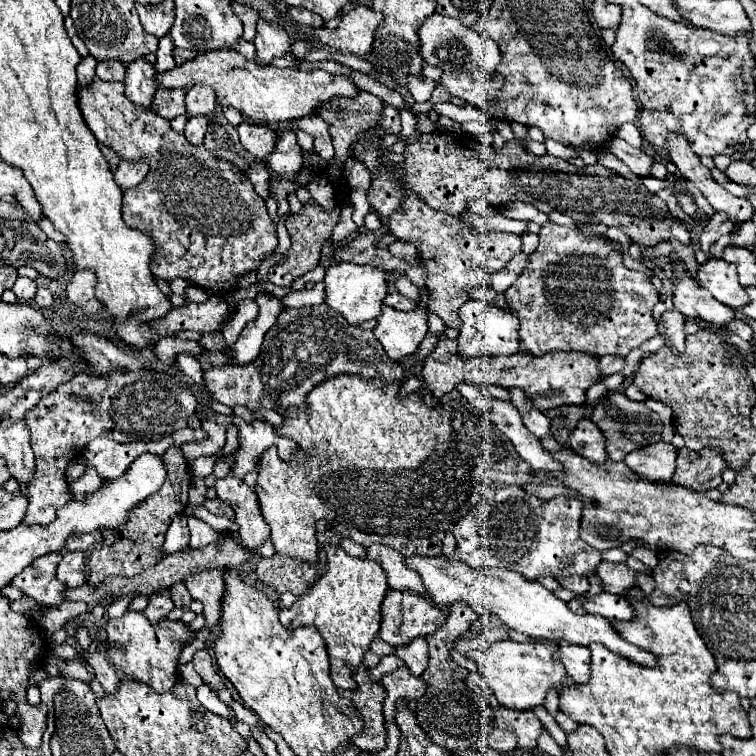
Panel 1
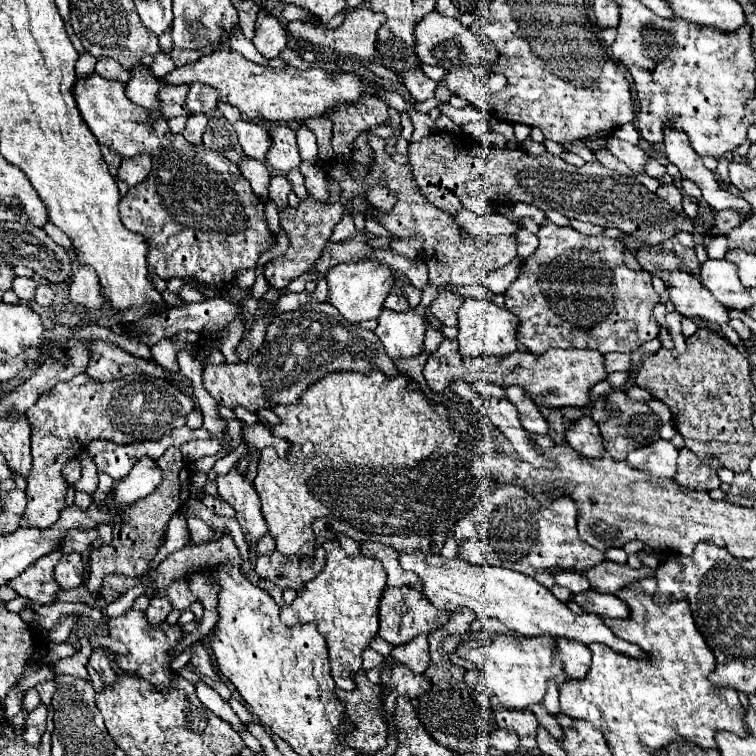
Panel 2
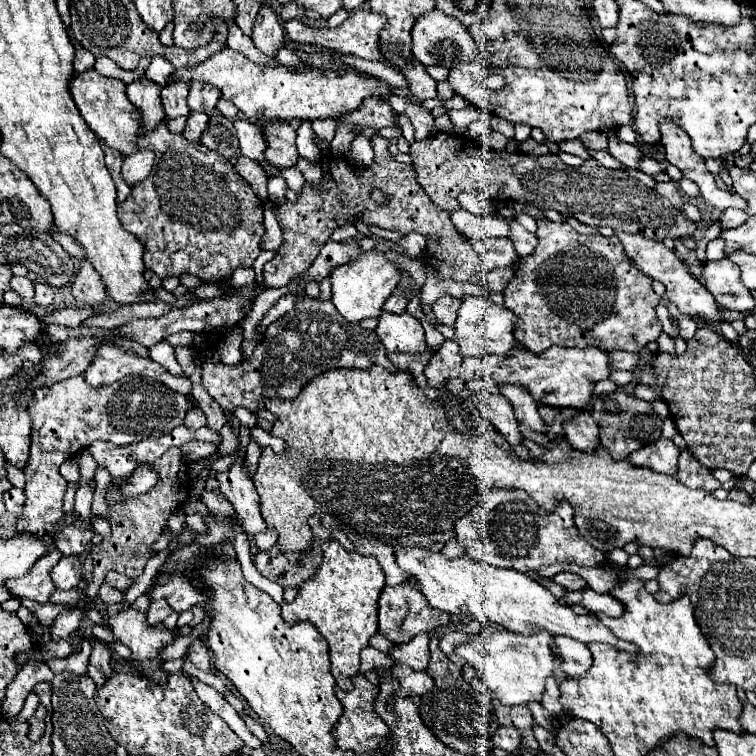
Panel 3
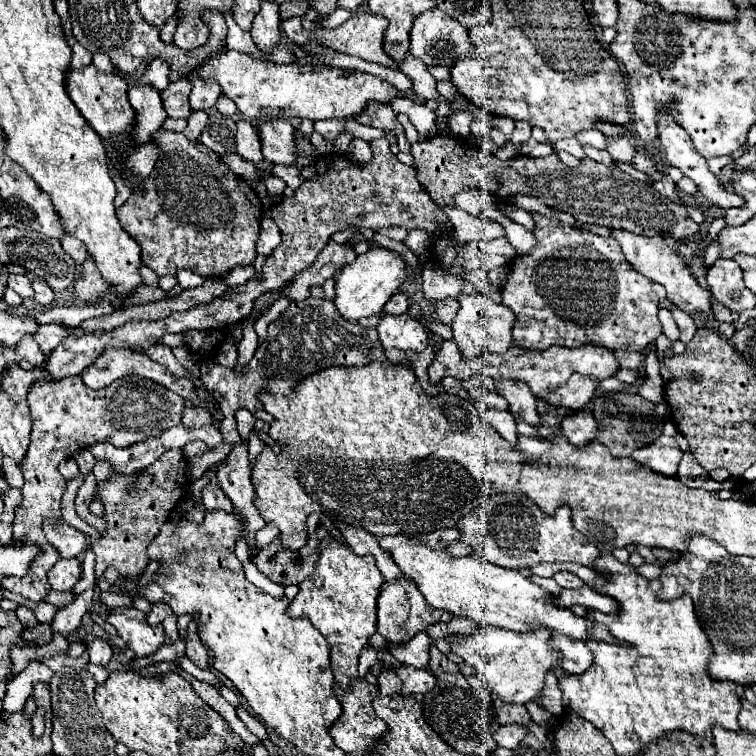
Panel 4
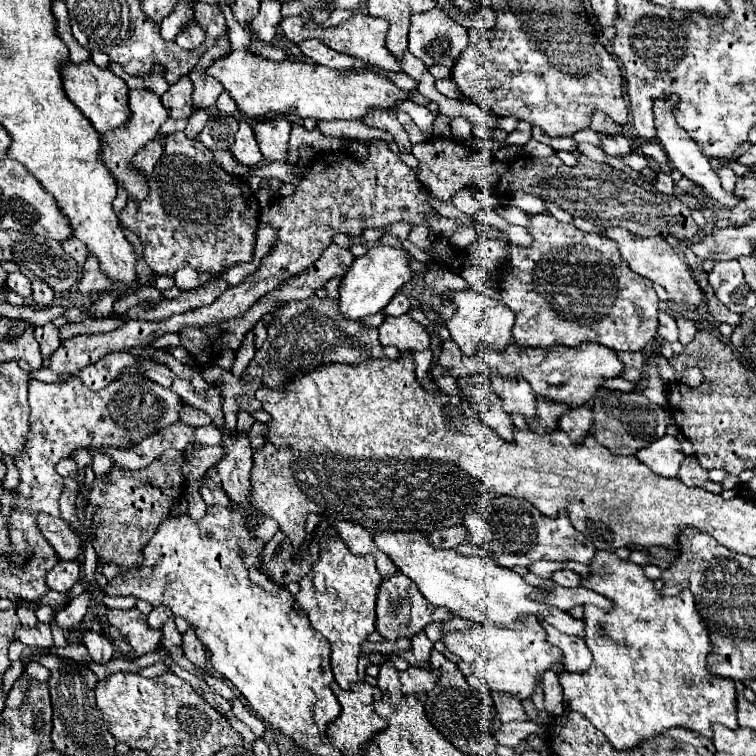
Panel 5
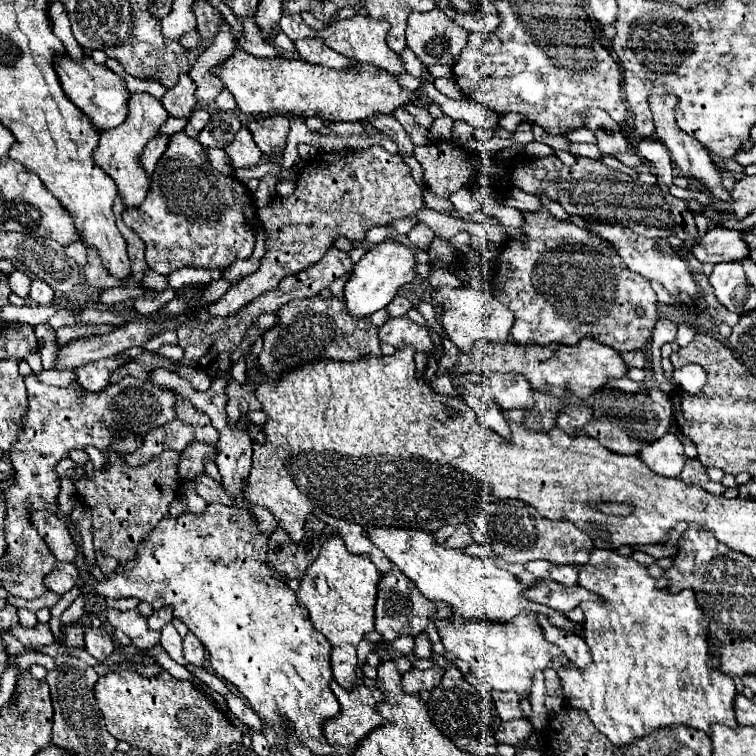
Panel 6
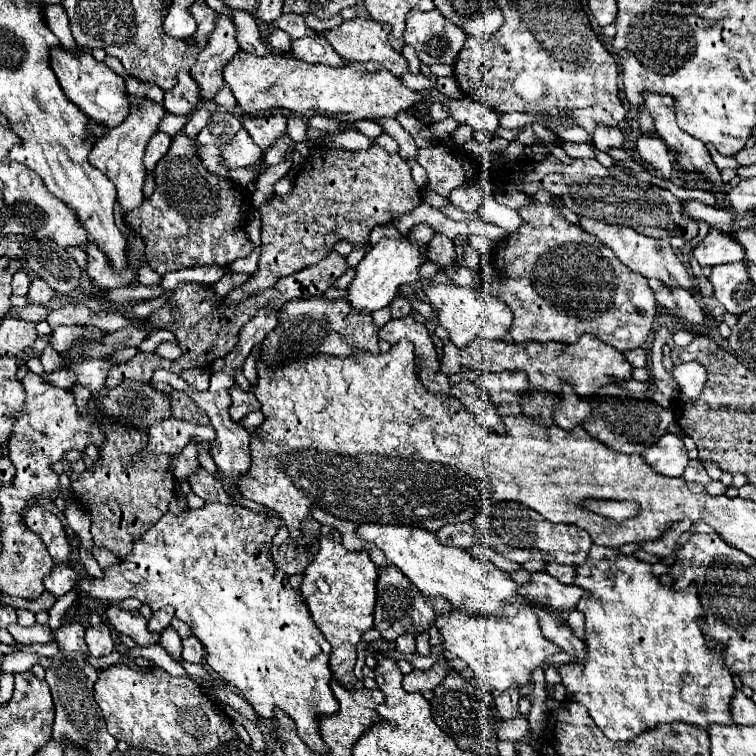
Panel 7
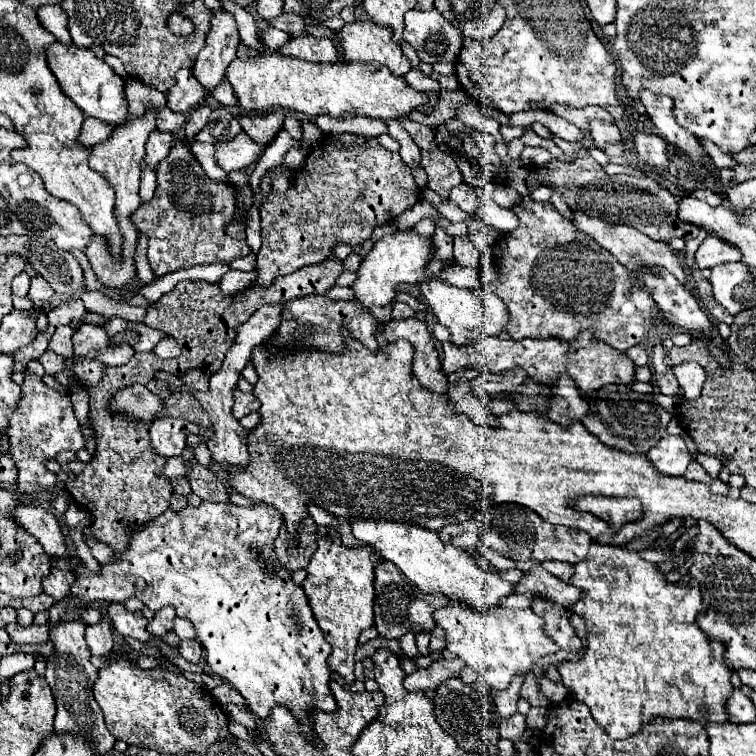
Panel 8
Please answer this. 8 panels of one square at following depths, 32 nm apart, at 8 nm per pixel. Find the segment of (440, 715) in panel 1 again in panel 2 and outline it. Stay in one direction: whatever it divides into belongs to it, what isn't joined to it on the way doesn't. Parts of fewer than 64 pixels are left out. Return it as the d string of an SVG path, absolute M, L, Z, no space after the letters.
M460 610L450 614L450 620L446 626L438 628L434 634L428 636L430 644L430 666L424 672L430 680L430 690L418 698L416 714L420 718L420 724L424 730L444 748L454 752L484 752L484 736L492 734L496 730L496 720L492 720L492 704L490 698L484 694L476 694L470 686L464 682L466 668L460 668L452 664L448 652L442 648L442 642L452 634L466 634L470 630L470 624L476 620L476 614L472 610Z

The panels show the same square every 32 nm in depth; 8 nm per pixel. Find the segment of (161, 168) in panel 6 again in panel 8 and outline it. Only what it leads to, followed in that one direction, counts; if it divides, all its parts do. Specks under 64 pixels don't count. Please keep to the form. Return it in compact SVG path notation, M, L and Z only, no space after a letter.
M178 138L168 156L158 164L158 186L154 198L144 202L130 214L134 228L148 238L148 262L156 276L196 264L230 264L236 258L248 256L252 250L246 240L228 236L228 224L236 222L238 202L230 182L208 178L200 162L190 150L190 140Z

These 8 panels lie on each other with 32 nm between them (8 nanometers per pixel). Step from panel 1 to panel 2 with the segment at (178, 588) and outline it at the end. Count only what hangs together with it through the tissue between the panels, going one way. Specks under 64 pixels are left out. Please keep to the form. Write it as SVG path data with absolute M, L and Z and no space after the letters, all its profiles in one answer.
M178 580L178 582L172 582L168 588L164 588L164 590L158 590L156 594L168 594L168 598L172 600L172 606L174 608L178 608L178 610L186 610L196 598L190 594L190 590L188 590L188 584L186 584L186 580Z

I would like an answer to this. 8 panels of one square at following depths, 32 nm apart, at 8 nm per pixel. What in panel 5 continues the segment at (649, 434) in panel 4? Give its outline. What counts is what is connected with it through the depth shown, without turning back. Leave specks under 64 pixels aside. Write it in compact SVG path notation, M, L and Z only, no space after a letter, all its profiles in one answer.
M612 392L604 394L604 398L594 398L594 438L606 446L616 456L630 456L632 452L646 448L652 440L658 440L670 418L666 412L660 412L656 404L644 398L640 392Z

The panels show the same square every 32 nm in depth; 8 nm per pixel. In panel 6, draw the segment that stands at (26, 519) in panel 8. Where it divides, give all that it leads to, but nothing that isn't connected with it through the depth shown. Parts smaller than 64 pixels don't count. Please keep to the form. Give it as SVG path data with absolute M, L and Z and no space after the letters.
M32 512L32 522L40 536L46 540L48 548L60 562L74 562L78 554L78 546L66 526L66 522L60 516L54 516L50 512Z

